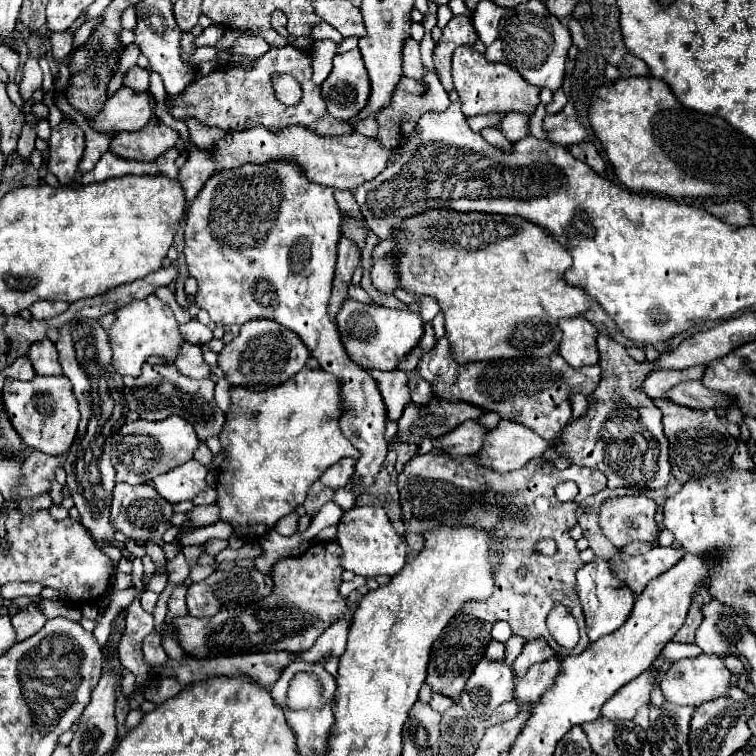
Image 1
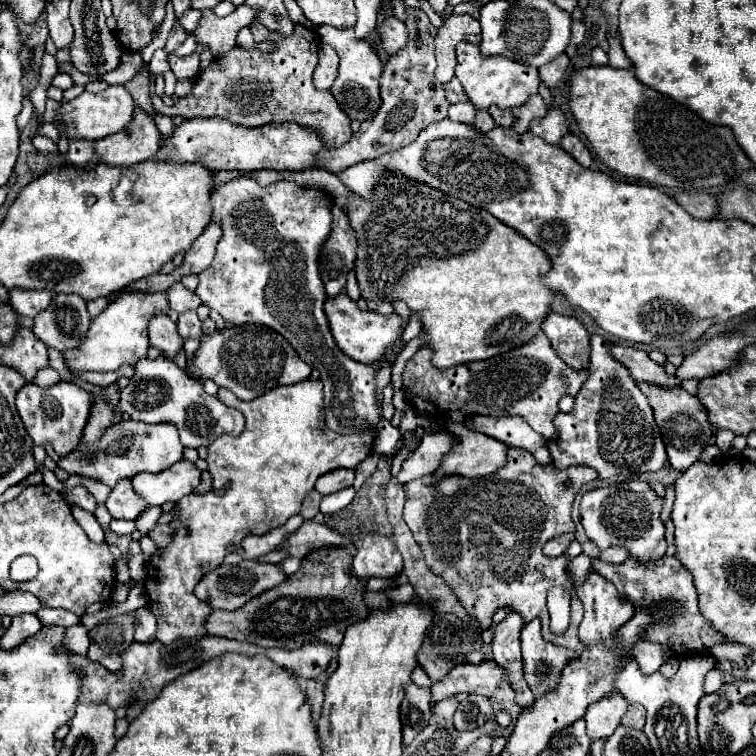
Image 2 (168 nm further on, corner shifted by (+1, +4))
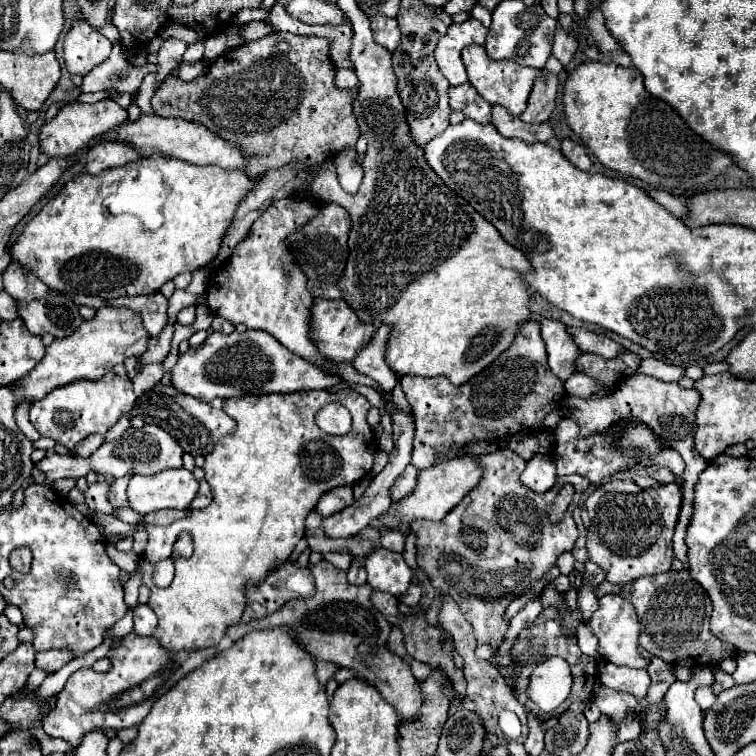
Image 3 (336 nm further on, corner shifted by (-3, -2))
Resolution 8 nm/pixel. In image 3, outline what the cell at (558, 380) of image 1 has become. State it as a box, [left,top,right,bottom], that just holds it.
[400,320,566,470]

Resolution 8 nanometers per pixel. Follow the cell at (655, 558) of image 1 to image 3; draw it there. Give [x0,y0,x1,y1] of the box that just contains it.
[596,568,736,666]

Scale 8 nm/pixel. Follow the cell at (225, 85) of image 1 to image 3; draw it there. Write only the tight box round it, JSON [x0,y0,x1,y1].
[152,34,360,178]

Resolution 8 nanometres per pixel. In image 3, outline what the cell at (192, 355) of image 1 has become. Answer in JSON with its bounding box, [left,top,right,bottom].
[108,292,168,336]

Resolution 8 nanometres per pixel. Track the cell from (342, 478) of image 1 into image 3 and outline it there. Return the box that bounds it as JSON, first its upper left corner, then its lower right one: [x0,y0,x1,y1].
[316,486,354,516]

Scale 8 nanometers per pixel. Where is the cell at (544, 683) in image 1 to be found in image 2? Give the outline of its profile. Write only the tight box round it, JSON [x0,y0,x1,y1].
[430,660,510,706]

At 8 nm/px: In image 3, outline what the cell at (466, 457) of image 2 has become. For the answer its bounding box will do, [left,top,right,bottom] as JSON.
[380,454,484,528]

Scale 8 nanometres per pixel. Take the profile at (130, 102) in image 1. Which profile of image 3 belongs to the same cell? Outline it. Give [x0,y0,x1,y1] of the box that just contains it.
[38,98,128,158]

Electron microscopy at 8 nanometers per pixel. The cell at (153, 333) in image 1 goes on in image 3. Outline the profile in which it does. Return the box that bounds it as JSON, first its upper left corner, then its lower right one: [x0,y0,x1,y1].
[14,306,148,400]

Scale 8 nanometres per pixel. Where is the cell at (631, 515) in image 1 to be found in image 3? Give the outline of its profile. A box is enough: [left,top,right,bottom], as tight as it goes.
[582,480,682,584]

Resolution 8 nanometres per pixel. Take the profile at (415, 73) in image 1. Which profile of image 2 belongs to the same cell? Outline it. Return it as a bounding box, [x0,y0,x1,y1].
[376,16,408,54]

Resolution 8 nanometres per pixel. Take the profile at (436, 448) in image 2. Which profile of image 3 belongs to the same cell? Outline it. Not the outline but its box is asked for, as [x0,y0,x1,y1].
[390,464,420,502]

